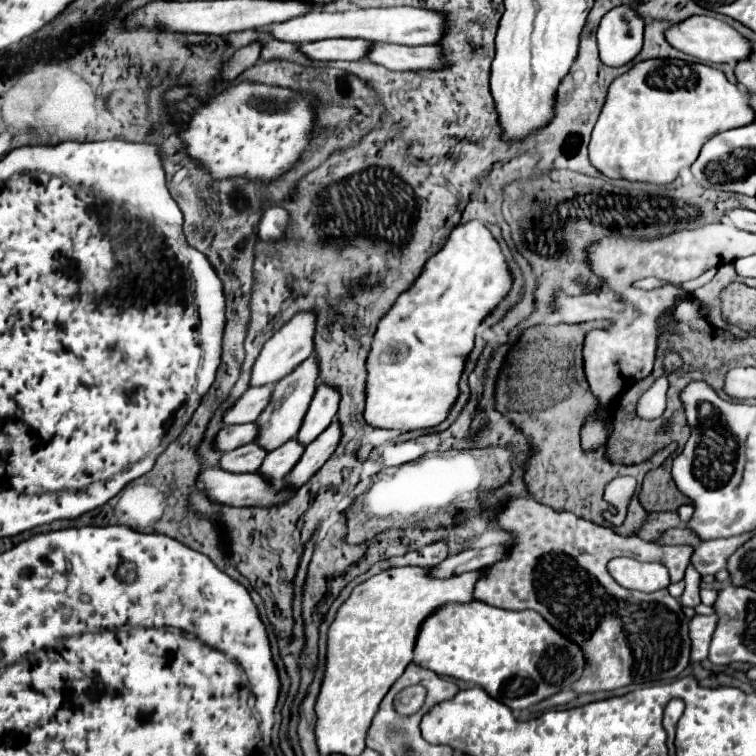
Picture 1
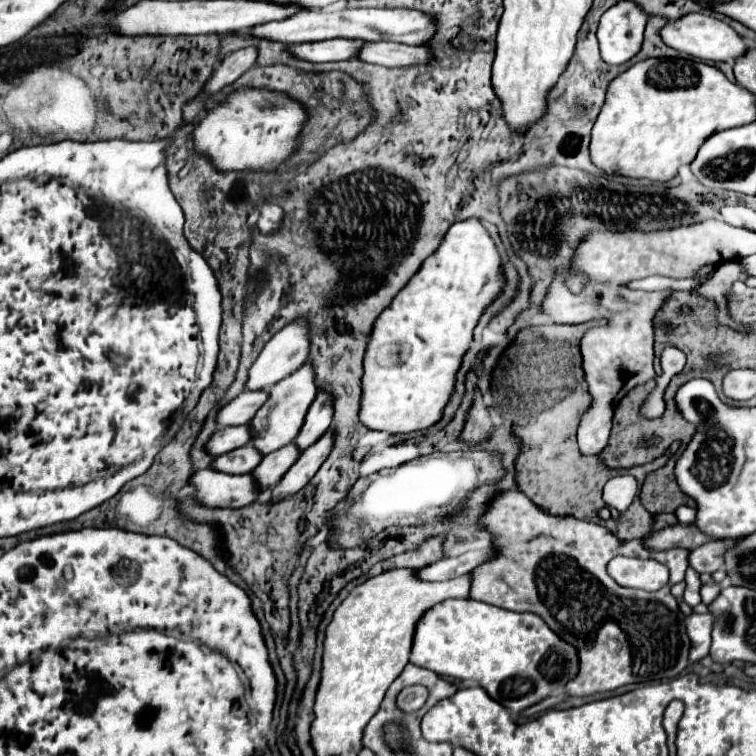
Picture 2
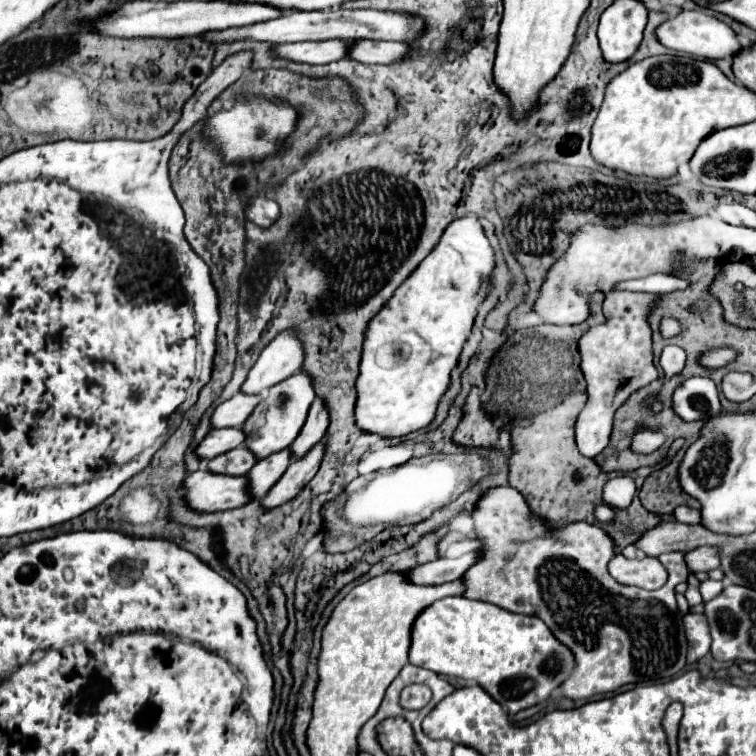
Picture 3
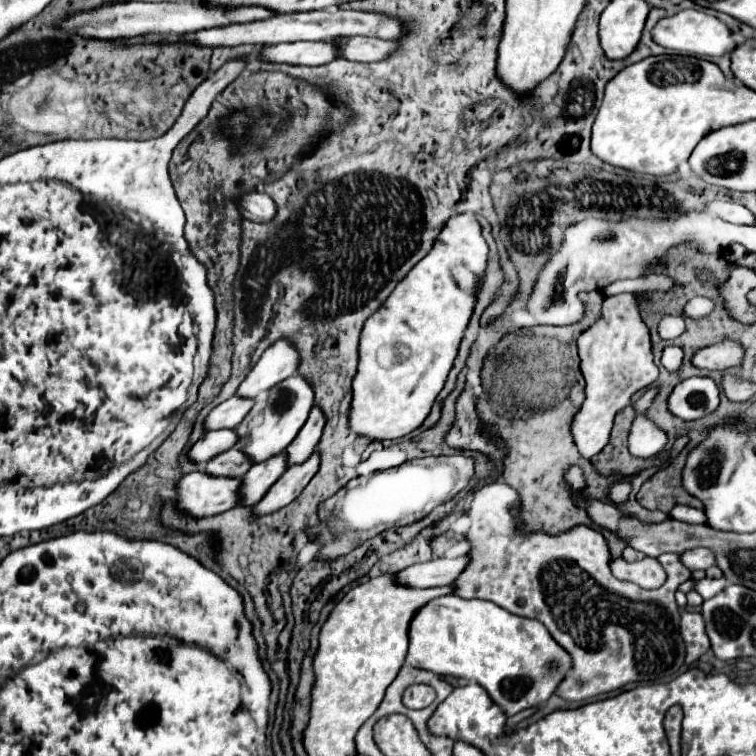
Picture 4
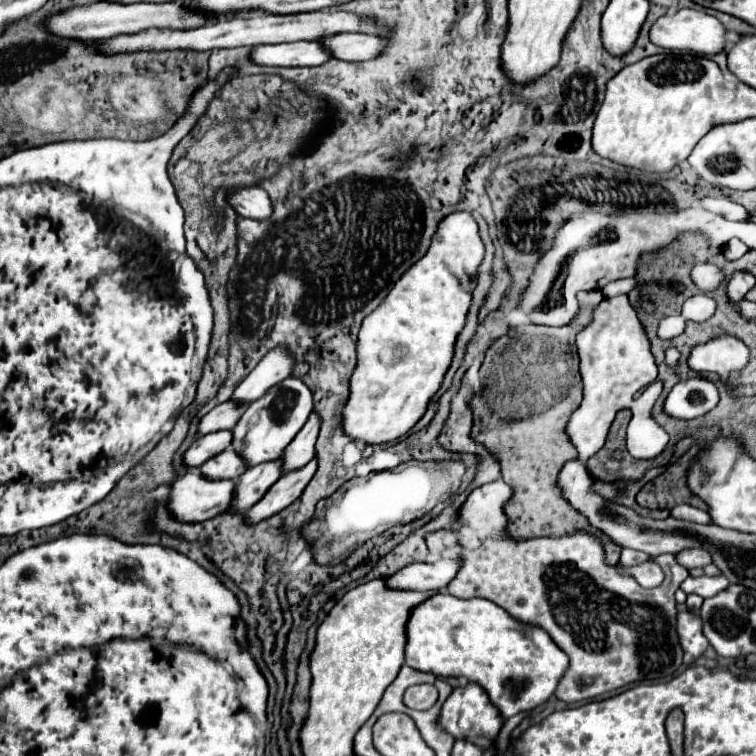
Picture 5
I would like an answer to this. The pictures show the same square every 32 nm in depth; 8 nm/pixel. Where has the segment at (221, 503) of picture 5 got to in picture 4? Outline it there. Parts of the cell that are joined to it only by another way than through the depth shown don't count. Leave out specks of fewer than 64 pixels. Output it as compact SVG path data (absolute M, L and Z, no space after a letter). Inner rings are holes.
M204 470L182 476L176 492L178 506L196 518L226 512L242 502L240 478L208 476Z

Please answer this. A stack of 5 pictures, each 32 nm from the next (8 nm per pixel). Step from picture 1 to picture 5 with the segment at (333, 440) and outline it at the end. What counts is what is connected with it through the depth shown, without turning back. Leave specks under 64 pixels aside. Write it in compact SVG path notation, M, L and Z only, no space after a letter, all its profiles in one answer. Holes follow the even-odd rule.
M314 458L304 468L296 468L296 472L282 474L280 480L276 484L272 484L272 488L264 494L264 498L246 512L246 522L256 524L272 514L278 514L286 506L290 506L302 494L302 490L308 486L308 482L316 474L316 470L318 470L318 460Z

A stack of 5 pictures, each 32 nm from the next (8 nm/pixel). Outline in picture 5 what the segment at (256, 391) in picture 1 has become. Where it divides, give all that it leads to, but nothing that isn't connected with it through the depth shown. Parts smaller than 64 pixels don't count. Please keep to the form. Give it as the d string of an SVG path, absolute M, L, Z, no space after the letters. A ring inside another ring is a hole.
M232 400L218 404L212 408L202 420L200 420L200 434L216 432L216 430L232 430L236 426L236 420L240 420L240 414L246 412L250 404L232 404Z

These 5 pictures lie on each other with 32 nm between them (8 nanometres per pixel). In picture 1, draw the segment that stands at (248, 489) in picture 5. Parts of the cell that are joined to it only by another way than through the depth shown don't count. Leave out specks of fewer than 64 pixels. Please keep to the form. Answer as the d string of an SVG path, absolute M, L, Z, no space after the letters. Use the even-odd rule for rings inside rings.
M296 438L288 440L288 444L282 444L280 448L268 452L264 464L260 466L260 474L278 484L290 474L290 470L298 464L302 454L304 454L304 444L300 444Z

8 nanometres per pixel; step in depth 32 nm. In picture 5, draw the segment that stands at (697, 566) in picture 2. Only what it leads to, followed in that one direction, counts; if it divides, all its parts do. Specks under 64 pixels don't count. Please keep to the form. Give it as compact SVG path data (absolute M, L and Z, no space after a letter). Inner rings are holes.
M692 548L692 550L678 552L676 560L684 568L688 568L688 570L692 570L692 568L706 568L708 564L712 564L712 554L704 552L704 548Z

